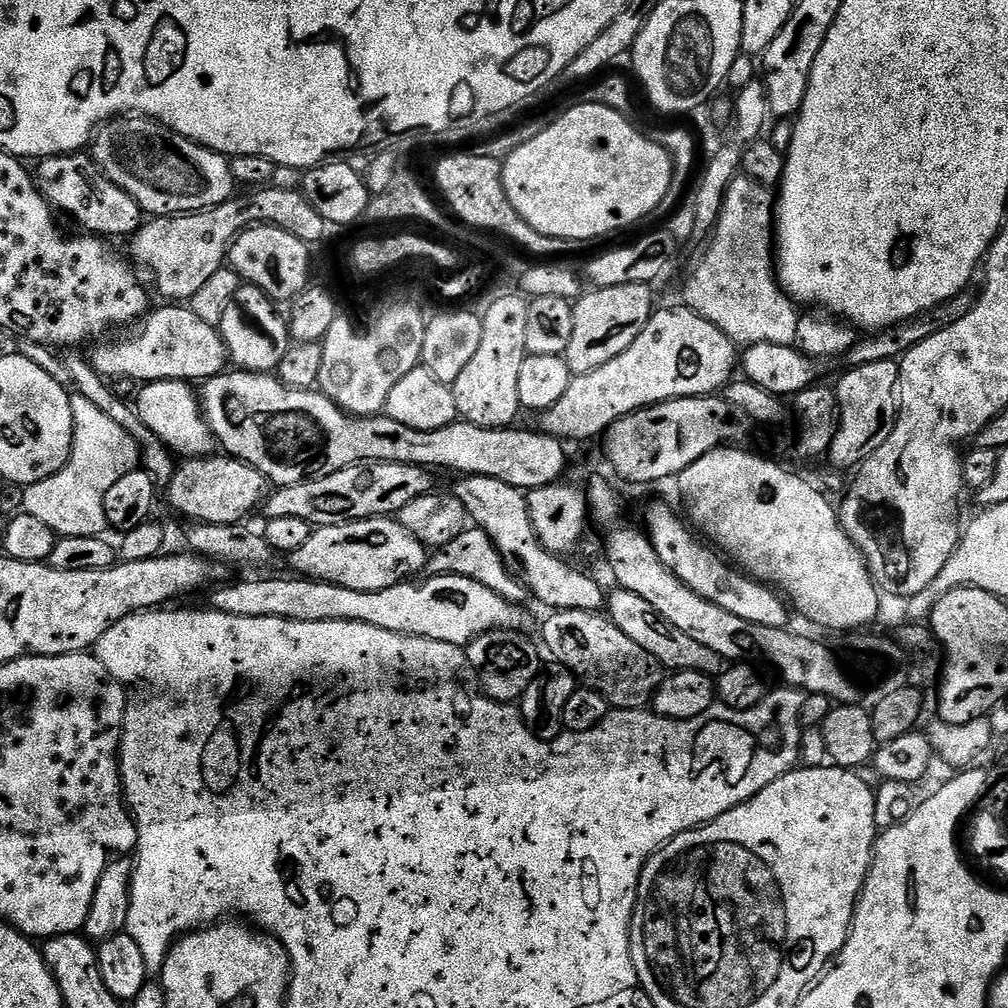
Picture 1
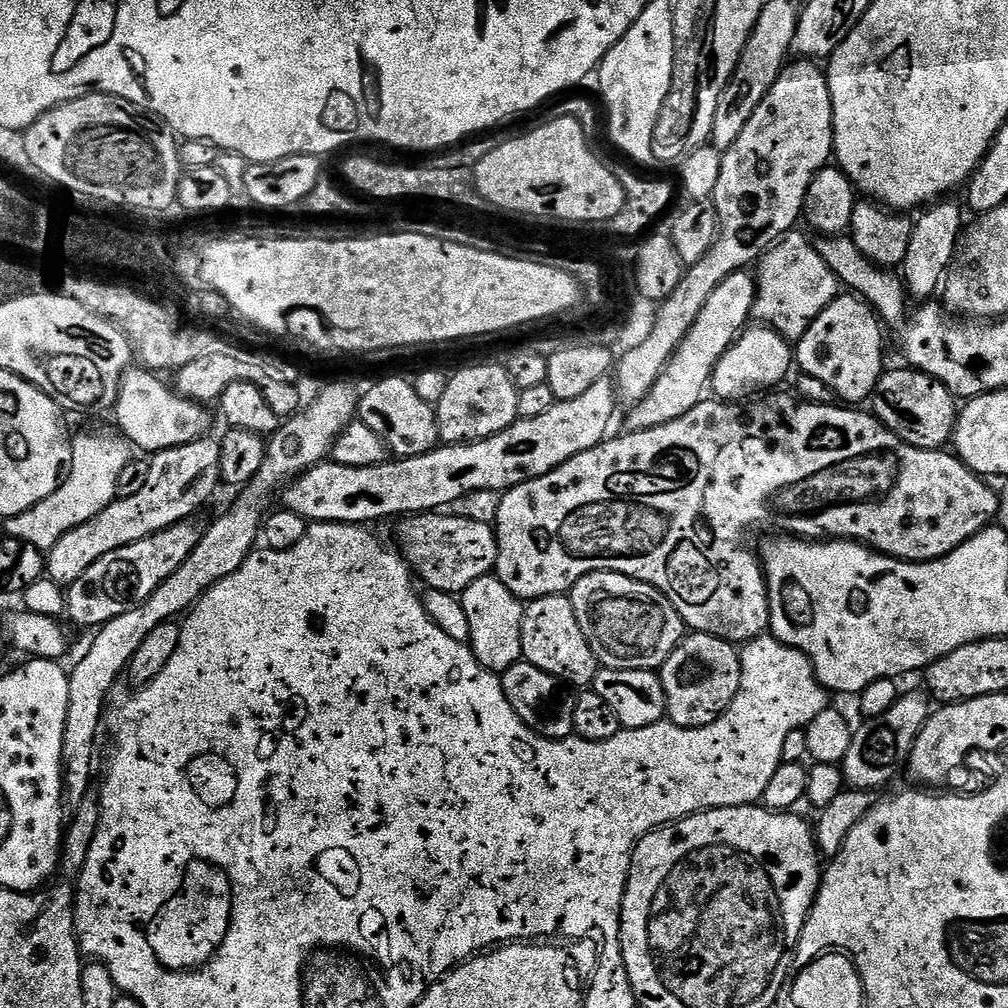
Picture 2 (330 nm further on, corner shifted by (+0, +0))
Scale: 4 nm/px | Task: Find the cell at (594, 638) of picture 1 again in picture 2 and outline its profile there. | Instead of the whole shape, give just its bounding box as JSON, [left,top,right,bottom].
[522,595,596,686]

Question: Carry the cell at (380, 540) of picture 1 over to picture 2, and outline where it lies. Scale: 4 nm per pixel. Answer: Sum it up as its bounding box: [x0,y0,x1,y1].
[399,514,498,594]

